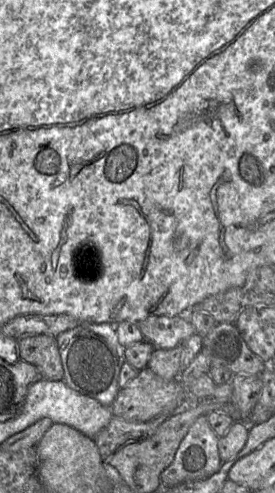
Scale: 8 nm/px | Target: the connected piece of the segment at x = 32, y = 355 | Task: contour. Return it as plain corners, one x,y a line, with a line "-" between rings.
47,334
20,337
17,340
19,359
36,367
41,378
63,380
64,370
56,338

